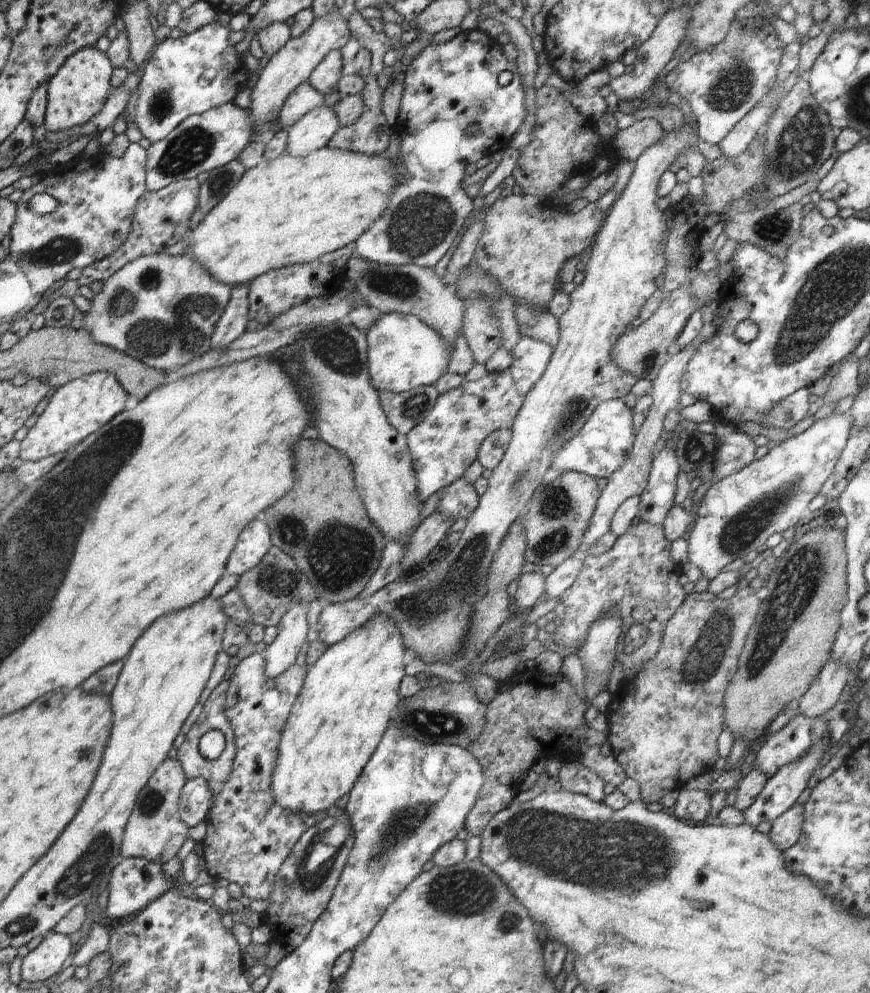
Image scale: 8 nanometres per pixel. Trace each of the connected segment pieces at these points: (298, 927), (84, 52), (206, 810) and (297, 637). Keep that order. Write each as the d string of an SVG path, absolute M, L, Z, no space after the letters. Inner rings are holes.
M328 816L319 824L308 828L292 848L288 859L282 864L281 870L274 880L273 890L268 898L270 906L261 914L260 924L265 925L269 929L271 940L275 943L287 945L288 947L296 949L310 933L314 922L319 920L324 910L329 907L330 900L332 899L344 866L346 865L347 857L350 855L355 844L352 832L348 841L338 851L333 846L328 846L321 842L321 835L336 824L336 820L336 817Z
M88 46L72 54L49 80L44 125L46 131L56 133L89 122L106 103L111 90L113 67L107 55L95 46Z
M202 778L187 780L179 799L179 818L193 828L206 818L213 808L213 794Z
M308 603L292 606L278 625L278 636L276 640L266 647L262 653L265 663L265 676L275 680L284 675L298 658L298 654L310 630L307 622Z

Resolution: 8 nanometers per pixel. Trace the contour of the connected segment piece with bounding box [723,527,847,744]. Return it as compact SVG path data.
M837 527L824 528L824 530L812 530L808 534L804 534L798 542L791 544L790 548L778 558L776 564L778 568L773 570L770 578L763 582L764 586L770 588L770 598L766 598L760 604L758 615L756 616L753 628L748 632L744 649L739 657L739 666L736 675L730 682L726 690L723 706L723 727L732 733L734 739L743 739L748 744L756 740L761 735L767 734L770 724L777 718L778 713L792 700L800 699L810 689L812 682L816 676L823 670L826 662L831 658L832 648L834 647L837 633L840 631L840 614L847 604L847 555L845 550L844 532Z

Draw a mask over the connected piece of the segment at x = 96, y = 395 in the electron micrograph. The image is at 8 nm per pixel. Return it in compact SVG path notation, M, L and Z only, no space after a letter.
M107 371L82 376L58 387L38 422L28 430L26 438L20 443L19 461L40 461L68 452L126 410L128 398L116 376Z

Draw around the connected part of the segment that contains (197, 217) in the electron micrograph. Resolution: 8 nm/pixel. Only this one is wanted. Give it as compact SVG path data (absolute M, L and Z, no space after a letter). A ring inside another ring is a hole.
M231 161L221 168L212 170L209 178L199 186L199 198L196 209L193 211L190 227L194 229L216 204L236 186L247 169L238 161Z

